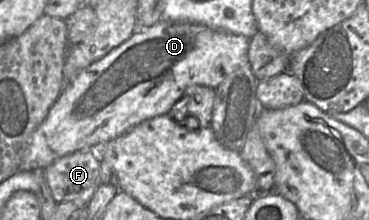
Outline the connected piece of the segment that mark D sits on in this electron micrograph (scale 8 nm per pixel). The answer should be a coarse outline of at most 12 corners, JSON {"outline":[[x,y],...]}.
{"outline":[[138,29],[63,89],[19,171],[96,150],[216,89],[250,39]]}

